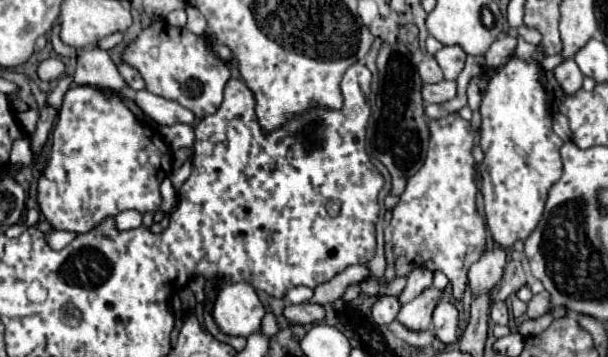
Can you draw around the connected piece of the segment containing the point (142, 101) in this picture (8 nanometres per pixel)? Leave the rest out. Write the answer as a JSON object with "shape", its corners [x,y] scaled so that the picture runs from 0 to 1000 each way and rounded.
{"shape":[[[229,255],[222,272],[222,289],[232,300],[232,311],[252,333],[262,356],[278,356],[288,345],[308,345],[314,350],[321,339],[317,311],[298,300],[291,283],[268,277],[262,266],[252,266],[245,255]]]}

